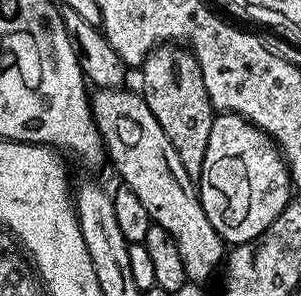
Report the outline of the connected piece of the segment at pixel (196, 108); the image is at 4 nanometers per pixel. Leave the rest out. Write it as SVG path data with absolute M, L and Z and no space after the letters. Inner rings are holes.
M180 44L156 46L141 63L139 73L139 93L145 99L147 108L151 108L155 120L159 120L159 128L167 132L167 140L171 140L190 178L200 179L203 156L207 156L207 140L215 111L209 102L207 88L203 84L197 57L193 55L192 50Z

